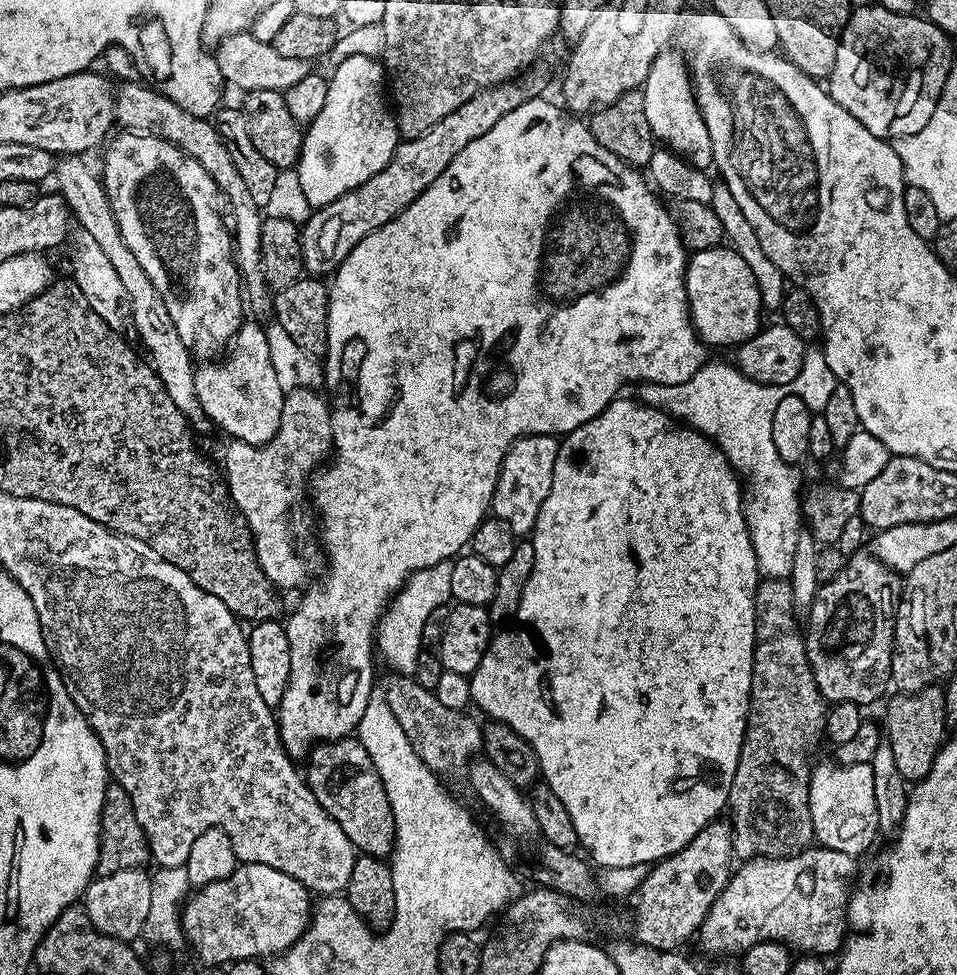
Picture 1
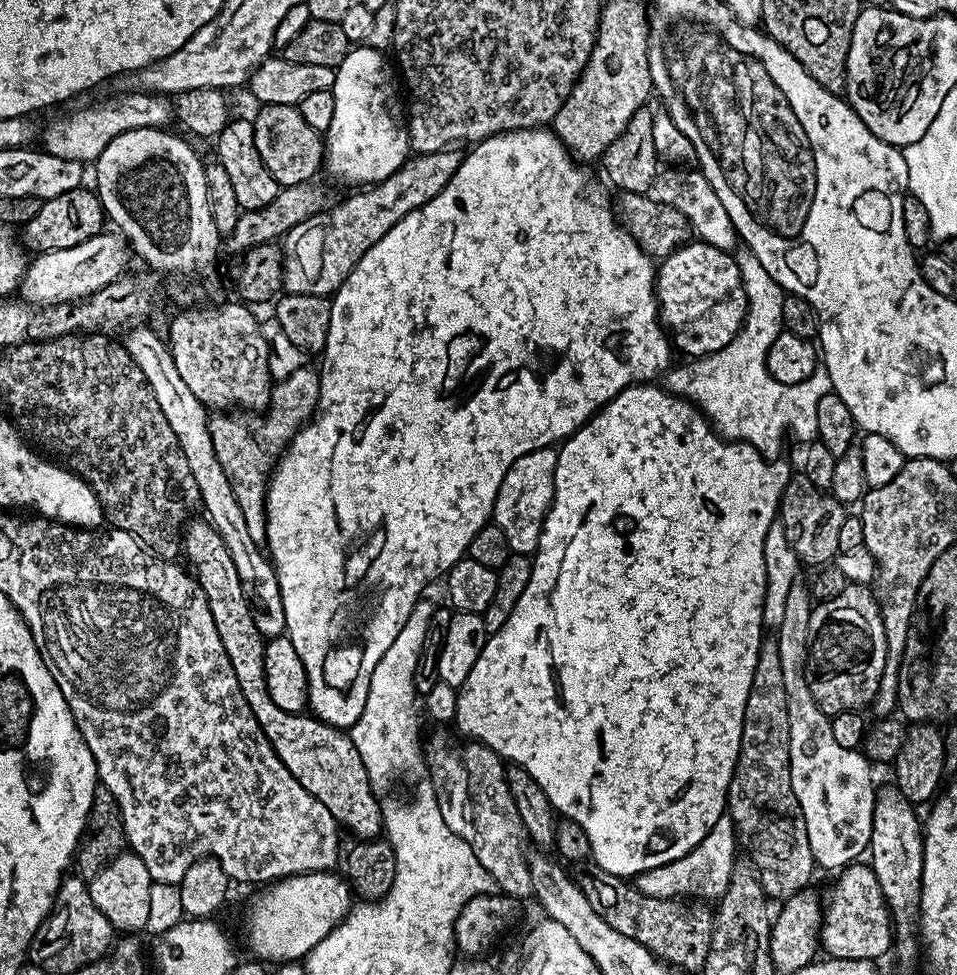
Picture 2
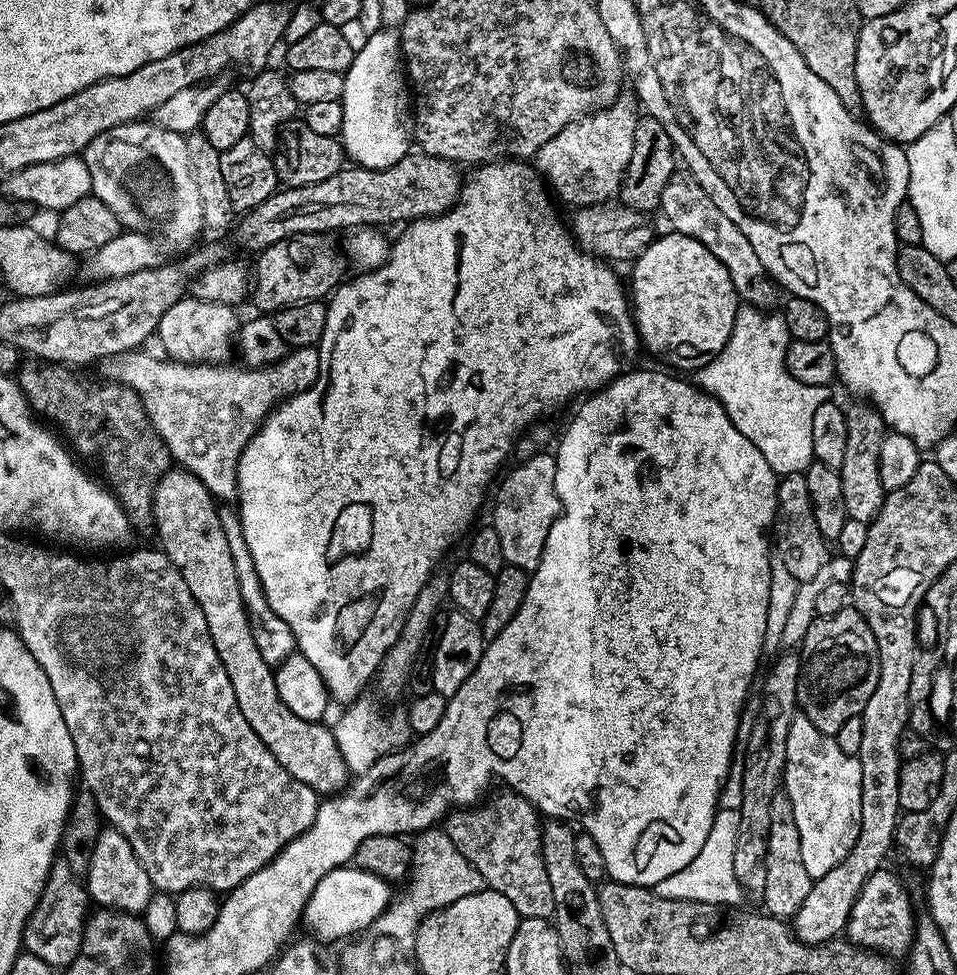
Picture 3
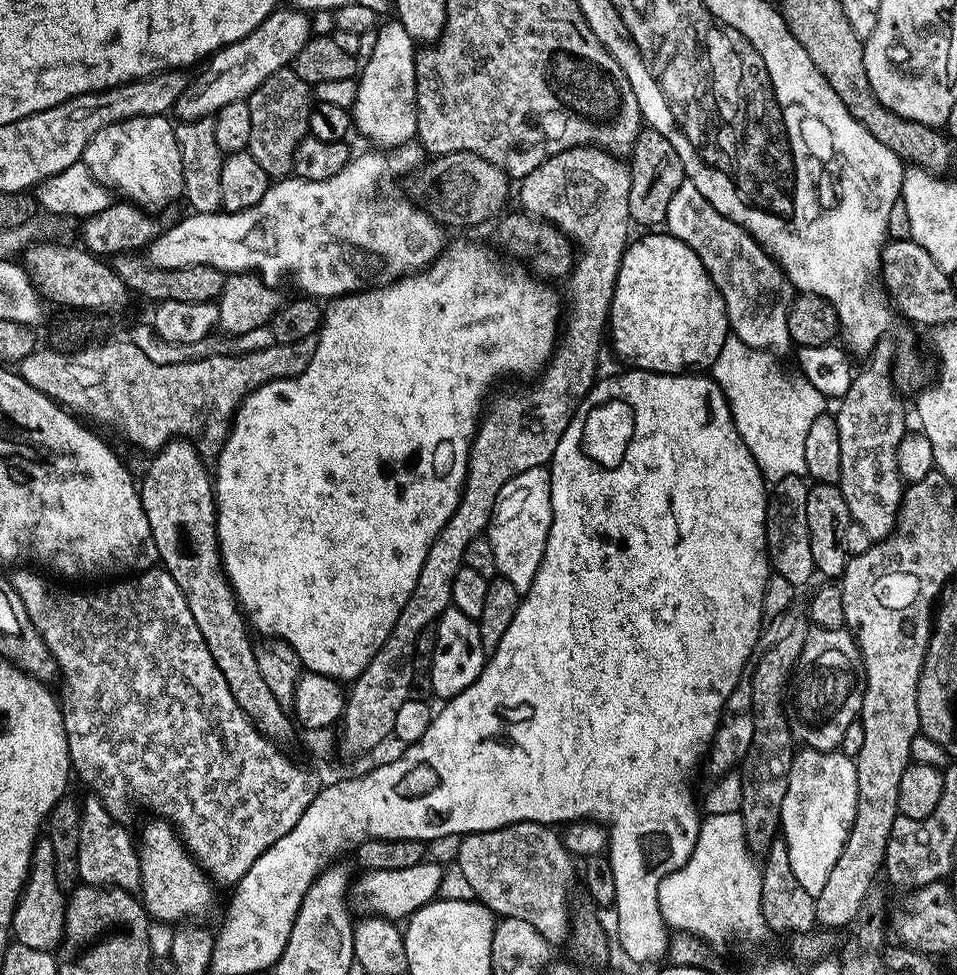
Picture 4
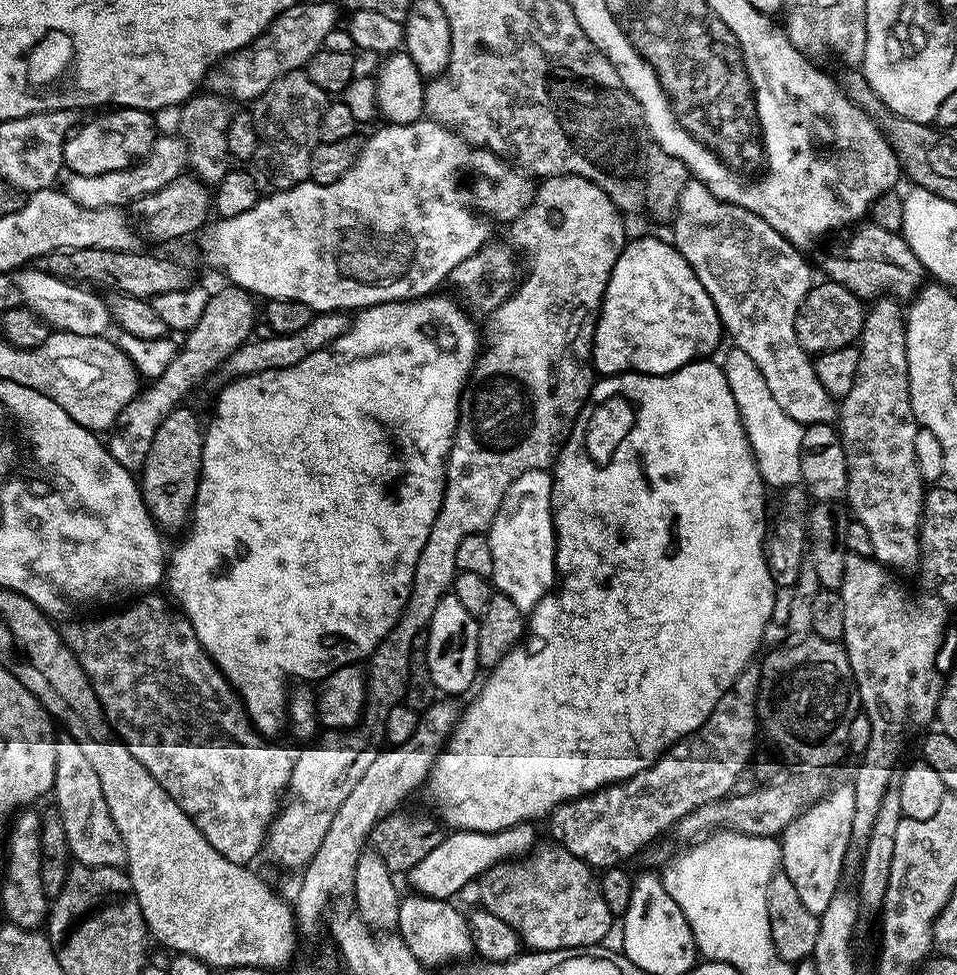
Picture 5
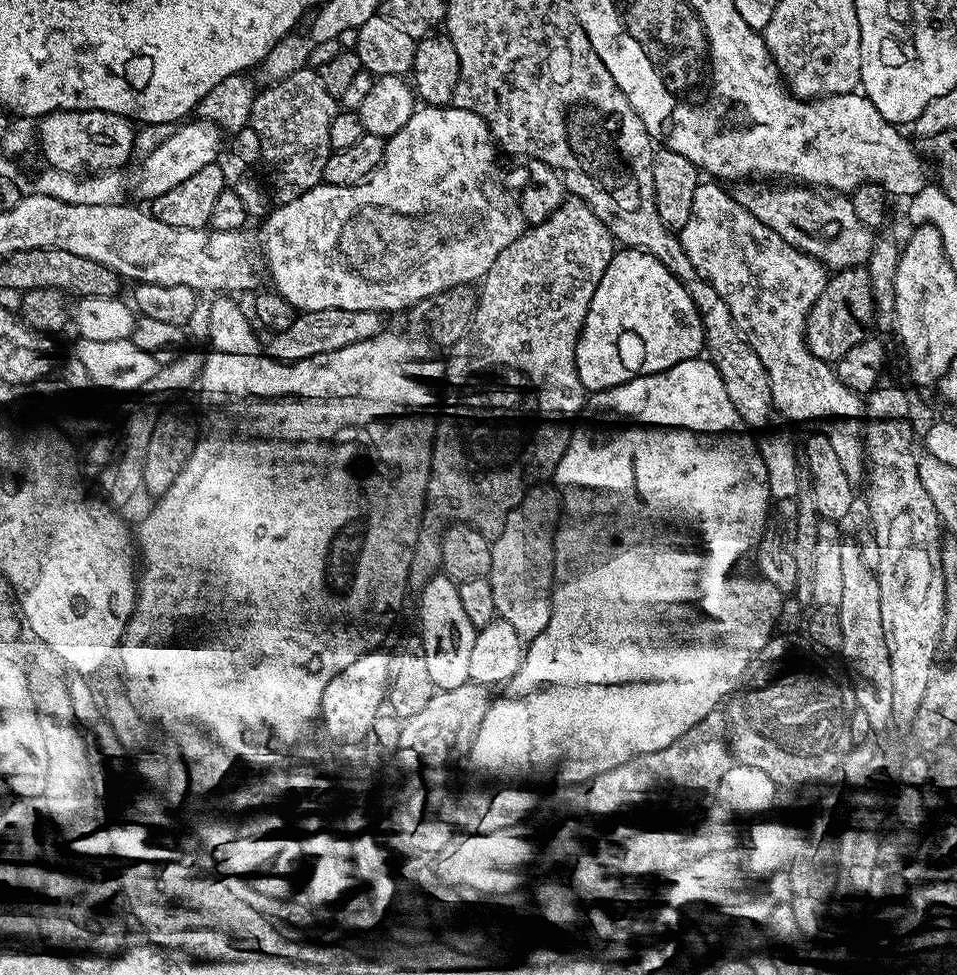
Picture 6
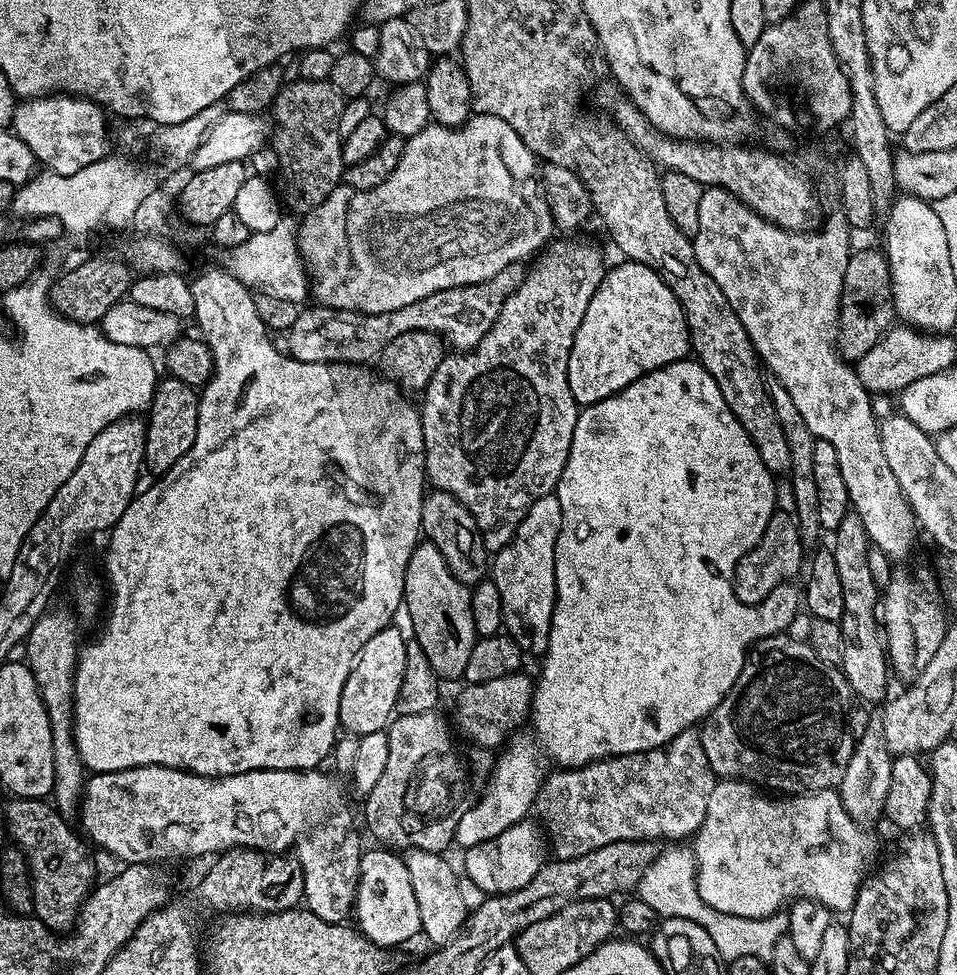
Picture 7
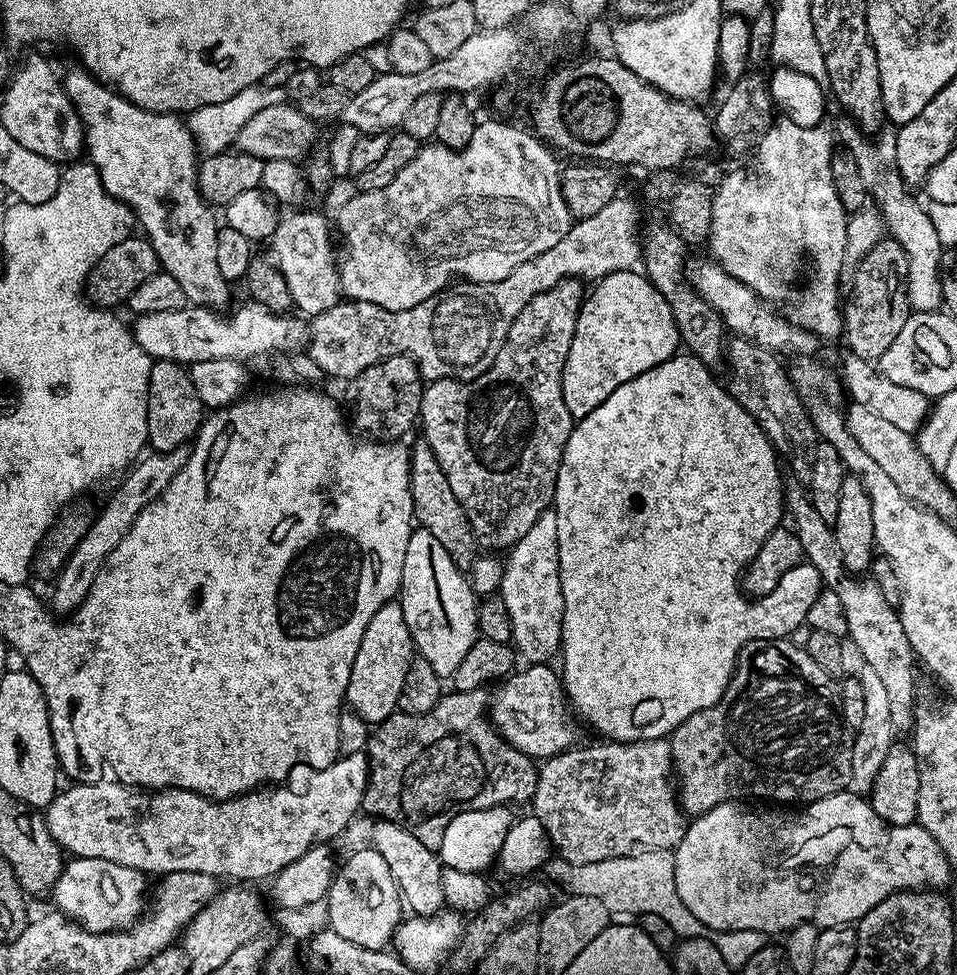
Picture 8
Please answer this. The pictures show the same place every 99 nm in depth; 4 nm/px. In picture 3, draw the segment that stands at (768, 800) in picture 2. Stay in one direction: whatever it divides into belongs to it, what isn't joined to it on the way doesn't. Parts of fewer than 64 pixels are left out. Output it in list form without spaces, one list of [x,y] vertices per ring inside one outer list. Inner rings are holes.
[[[778,794],[770,806],[770,834],[766,842],[766,890],[762,901],[767,915],[781,918],[795,917],[796,912],[806,902],[806,894],[812,889],[810,874],[802,866],[802,846],[798,842],[798,826],[794,823],[794,810],[788,797]]]

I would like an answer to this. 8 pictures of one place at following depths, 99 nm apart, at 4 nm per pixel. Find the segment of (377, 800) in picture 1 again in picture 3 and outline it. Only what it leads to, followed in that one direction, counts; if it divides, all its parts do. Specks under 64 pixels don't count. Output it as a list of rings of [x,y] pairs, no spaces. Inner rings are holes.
[[[176,466],[165,472],[156,484],[156,493],[152,495],[152,519],[154,528],[160,531],[160,544],[168,561],[182,574],[186,586],[190,586],[190,594],[194,602],[202,610],[206,618],[206,630],[210,630],[210,642],[214,642],[214,650],[218,650],[218,658],[226,670],[226,678],[230,678],[230,686],[234,686],[234,698],[238,698],[238,710],[242,710],[242,718],[250,722],[250,730],[258,734],[258,738],[274,754],[274,758],[298,782],[310,786],[317,794],[339,794],[348,787],[350,773],[342,758],[342,750],[338,750],[336,733],[324,722],[306,722],[306,718],[298,718],[298,714],[290,714],[286,706],[282,706],[282,698],[278,698],[276,673],[274,668],[262,658],[251,624],[244,609],[241,591],[238,590],[237,575],[234,572],[233,559],[230,556],[229,543],[226,542],[225,531],[220,521],[221,509],[218,501],[204,483],[192,472],[186,472]]]

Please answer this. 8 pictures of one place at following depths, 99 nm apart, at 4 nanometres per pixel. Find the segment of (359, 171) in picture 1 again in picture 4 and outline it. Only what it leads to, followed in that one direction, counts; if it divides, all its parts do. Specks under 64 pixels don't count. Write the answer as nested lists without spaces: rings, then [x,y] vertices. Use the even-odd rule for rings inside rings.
[[[392,18],[389,24],[381,23],[377,31],[374,52],[363,61],[356,80],[356,100],[352,103],[351,113],[355,131],[361,132],[368,140],[384,150],[395,150],[402,144],[409,143],[416,136],[416,54],[417,45],[406,34],[406,26]]]

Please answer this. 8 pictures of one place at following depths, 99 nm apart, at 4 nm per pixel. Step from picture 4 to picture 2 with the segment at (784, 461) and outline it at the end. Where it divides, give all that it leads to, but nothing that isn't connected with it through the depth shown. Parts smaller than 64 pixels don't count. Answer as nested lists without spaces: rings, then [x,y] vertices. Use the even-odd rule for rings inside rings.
[[[758,258],[736,260],[736,265],[742,274],[748,303],[748,313],[744,315],[744,324],[738,330],[738,334],[730,343],[722,346],[722,350],[712,352],[709,356],[697,356],[684,362],[688,364],[678,365],[679,363],[677,363],[675,366],[669,367],[668,371],[663,373],[662,384],[673,396],[682,396],[695,404],[708,419],[709,424],[725,440],[749,444],[757,448],[763,456],[772,458],[779,453],[776,451],[779,450],[780,443],[784,440],[784,427],[787,424],[815,425],[818,398],[822,393],[832,391],[832,383],[827,374],[820,374],[802,384],[783,384],[768,373],[768,351],[778,338],[778,334],[784,331],[782,302],[786,293],[778,282],[774,282],[774,278],[770,278],[766,266],[762,266],[762,262],[758,262]]]

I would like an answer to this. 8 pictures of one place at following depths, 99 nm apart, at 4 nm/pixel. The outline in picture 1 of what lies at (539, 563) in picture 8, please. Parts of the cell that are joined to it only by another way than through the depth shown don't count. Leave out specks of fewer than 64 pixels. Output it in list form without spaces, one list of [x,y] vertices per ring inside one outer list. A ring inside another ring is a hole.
[[[524,436],[512,443],[502,462],[490,512],[508,523],[517,538],[527,537],[538,522],[538,510],[542,502],[546,502],[546,494],[550,494],[550,486],[554,482],[554,462],[559,449],[560,440],[555,436]]]

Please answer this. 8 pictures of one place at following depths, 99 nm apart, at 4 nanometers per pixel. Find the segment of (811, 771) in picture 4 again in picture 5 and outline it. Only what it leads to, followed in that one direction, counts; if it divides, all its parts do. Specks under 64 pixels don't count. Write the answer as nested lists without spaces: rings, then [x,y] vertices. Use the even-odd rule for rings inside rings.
[[[845,782],[837,788],[836,785],[829,787],[819,800],[798,814],[779,837],[782,871],[794,882],[794,890],[798,890],[798,898],[802,898],[802,906],[806,906],[810,914],[820,917],[822,910],[830,906],[830,898],[836,896],[848,844],[850,848],[853,843],[853,826],[854,790],[851,783]]]

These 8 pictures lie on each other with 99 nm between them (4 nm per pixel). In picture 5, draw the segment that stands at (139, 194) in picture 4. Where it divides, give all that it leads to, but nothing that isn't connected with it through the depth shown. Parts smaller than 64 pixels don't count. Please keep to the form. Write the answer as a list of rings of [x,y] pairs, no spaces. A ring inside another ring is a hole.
[[[118,108],[93,116],[96,117],[89,124],[81,123],[64,144],[64,168],[69,173],[106,174],[110,170],[130,168],[148,155],[158,139],[153,113],[137,108]]]

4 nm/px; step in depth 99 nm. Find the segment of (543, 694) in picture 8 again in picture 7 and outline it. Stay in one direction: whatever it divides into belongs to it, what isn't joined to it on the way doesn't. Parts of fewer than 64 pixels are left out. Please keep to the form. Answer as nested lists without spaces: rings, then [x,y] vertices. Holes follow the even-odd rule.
[[[519,671],[506,678],[493,678],[491,682],[468,684],[465,692],[456,700],[456,720],[460,723],[461,732],[459,735],[472,740],[468,742],[481,750],[499,749],[505,743],[503,740],[523,720],[525,723],[529,719],[534,680],[533,677],[524,675],[523,671]]]

